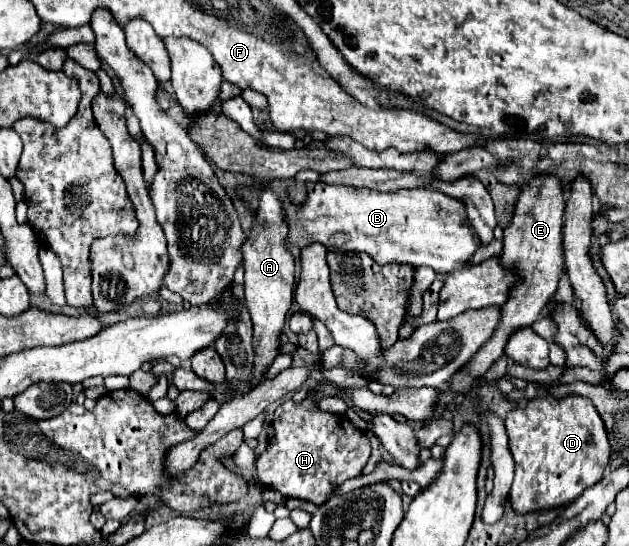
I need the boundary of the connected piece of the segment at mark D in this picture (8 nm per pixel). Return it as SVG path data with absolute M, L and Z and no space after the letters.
M543 395L537 399L529 399L523 409L515 407L507 413L505 425L509 435L509 449L515 459L515 479L509 499L517 513L525 515L529 511L569 505L587 487L601 481L603 469L611 457L611 445L607 439L605 423L597 413L595 405L591 405L591 399L579 395L567 395L563 399L557 399L553 395Z

